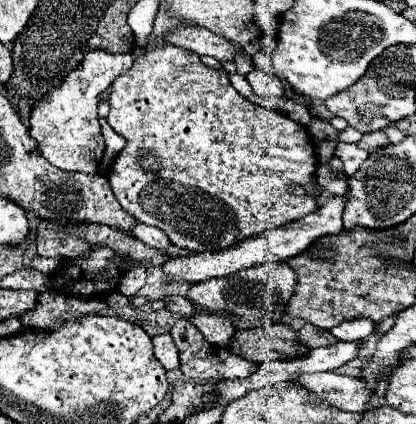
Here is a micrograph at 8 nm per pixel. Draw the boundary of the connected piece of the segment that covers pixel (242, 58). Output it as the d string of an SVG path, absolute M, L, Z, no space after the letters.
M238 53L238 55L236 55L234 65L236 65L236 73L240 73L240 75L248 75L248 73L252 71L252 61L250 61L250 57L244 55L244 53Z

